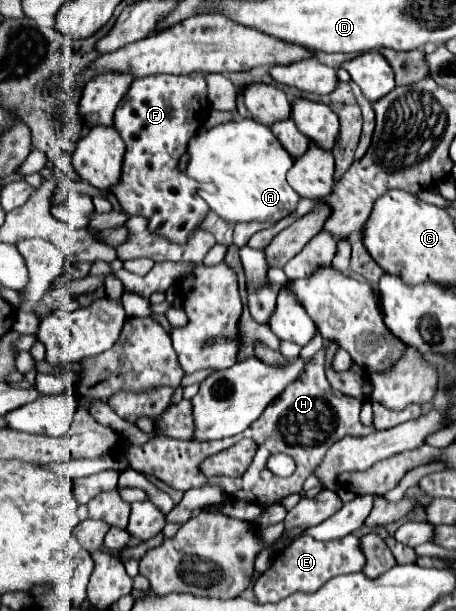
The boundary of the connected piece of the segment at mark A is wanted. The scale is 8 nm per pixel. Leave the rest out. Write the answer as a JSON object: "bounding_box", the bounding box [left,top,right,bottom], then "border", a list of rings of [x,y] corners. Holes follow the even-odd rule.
{"bounding_box":[185,120,299,232],"border":[[[231,120],[209,130],[201,128],[189,142],[189,154],[191,162],[185,172],[201,184],[199,196],[223,220],[240,222],[235,226],[257,220],[257,232],[261,231],[266,226],[260,222],[279,222],[289,216],[299,202],[297,192],[285,180],[285,174],[295,160],[285,152],[273,132],[255,120]],[[209,186],[211,190],[205,190]]]}

